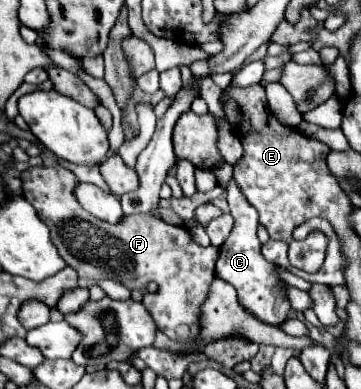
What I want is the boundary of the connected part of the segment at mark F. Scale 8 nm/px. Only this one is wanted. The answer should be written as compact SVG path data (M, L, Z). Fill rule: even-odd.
M33 166L21 174L23 178L23 196L35 208L37 216L45 222L51 232L51 240L57 246L61 258L79 274L79 278L111 278L121 282L123 286L137 288L143 292L143 302L151 316L157 322L157 328L175 342L195 342L199 334L199 308L207 298L209 286L215 278L215 262L219 258L219 248L215 246L199 246L193 242L189 230L185 226L171 226L165 224L161 218L153 216L125 216L119 224L107 224L83 210L75 198L75 186L79 184L77 176L63 168L47 168L47 166ZM155 284L155 292L147 292L147 286Z

